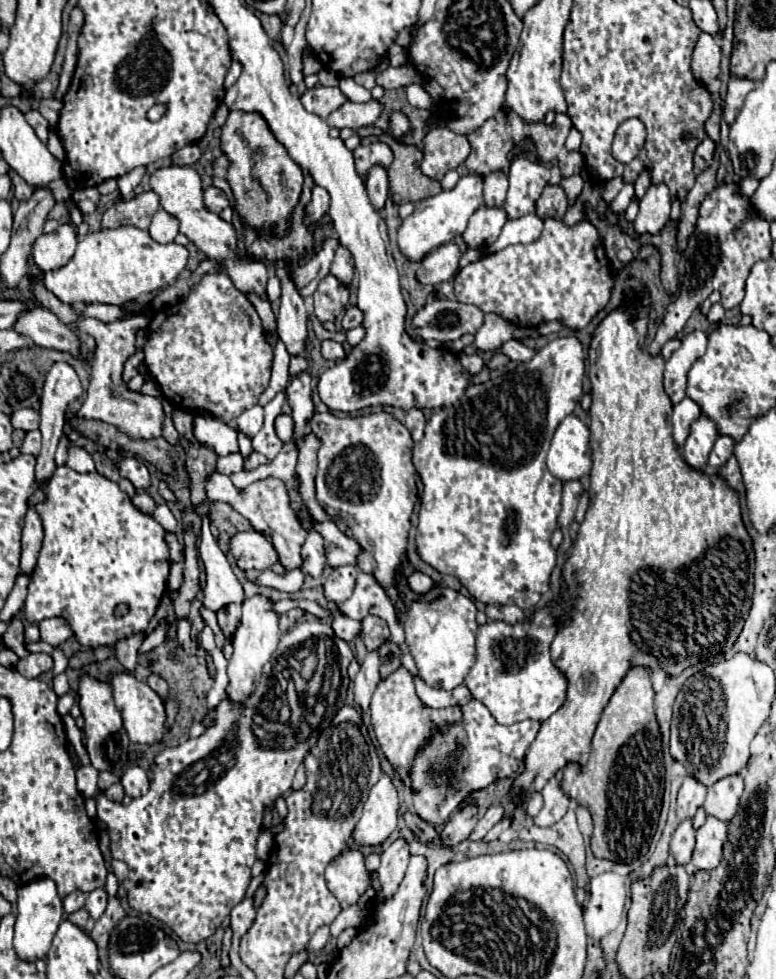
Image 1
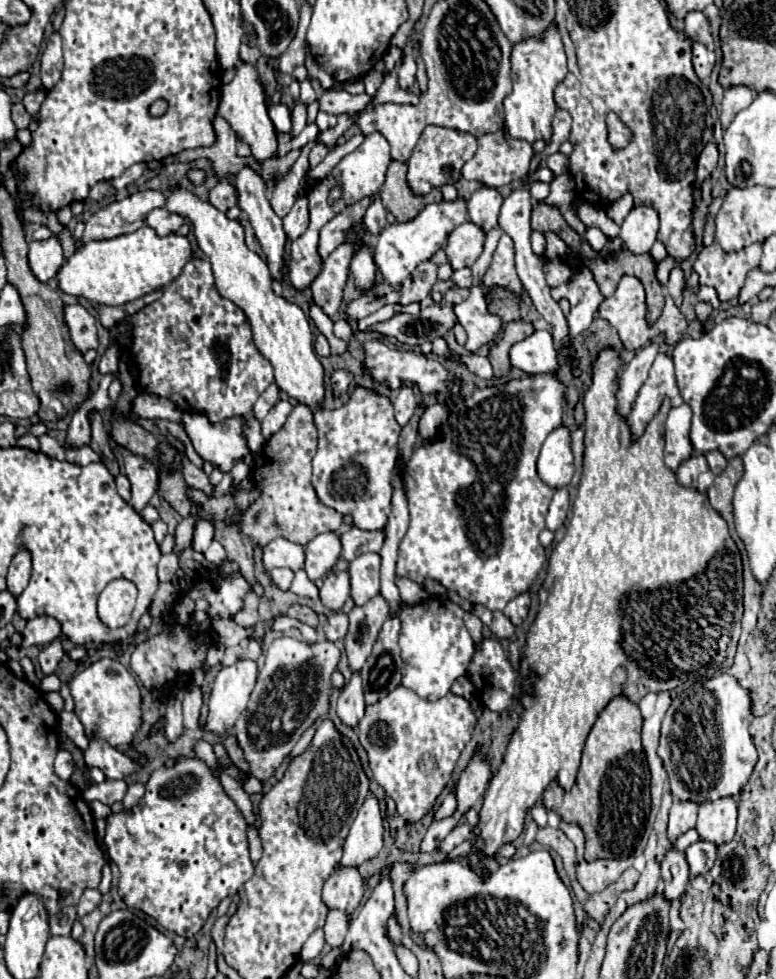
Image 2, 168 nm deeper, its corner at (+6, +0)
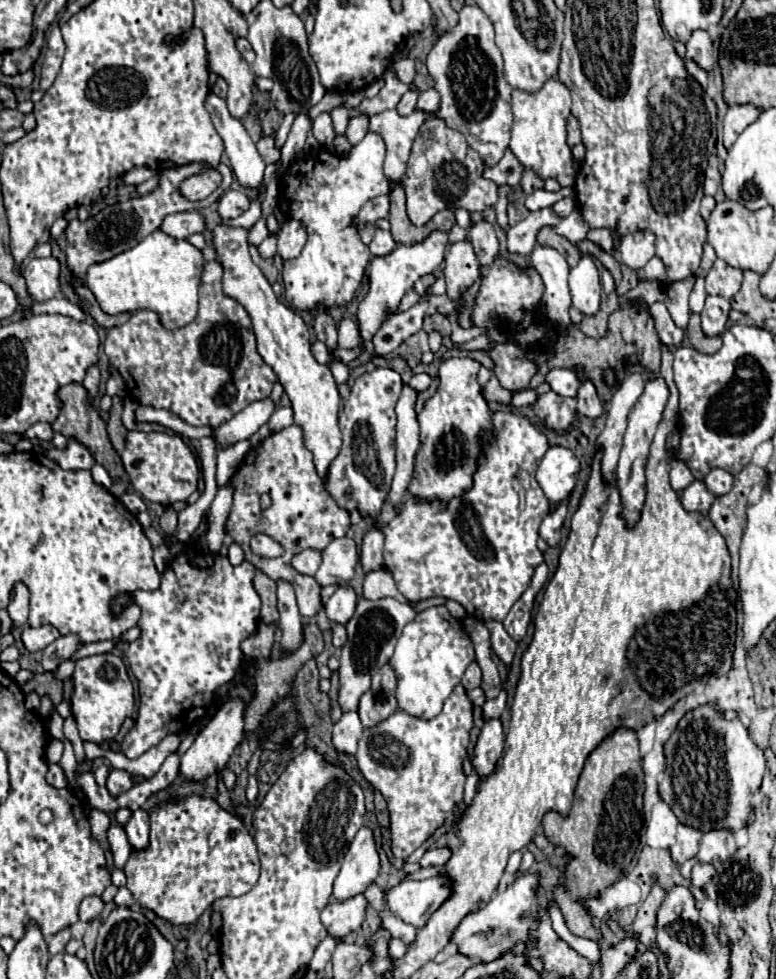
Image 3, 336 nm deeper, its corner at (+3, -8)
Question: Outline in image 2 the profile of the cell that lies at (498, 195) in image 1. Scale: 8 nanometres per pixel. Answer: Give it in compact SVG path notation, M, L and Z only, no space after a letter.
M480 186L468 200L468 214L474 224L480 224L486 232L496 226L498 212L502 206L502 196L496 188Z

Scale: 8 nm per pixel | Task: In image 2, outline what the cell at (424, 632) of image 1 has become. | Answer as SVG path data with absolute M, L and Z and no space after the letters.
M428 598L422 604L402 606L400 620L400 650L404 660L402 684L414 690L420 698L438 700L450 692L450 686L456 678L466 674L474 652L474 640L468 634L462 622L464 610L454 604L452 600L442 598Z

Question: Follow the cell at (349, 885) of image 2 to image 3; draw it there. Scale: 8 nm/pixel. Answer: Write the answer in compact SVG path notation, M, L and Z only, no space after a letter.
M363 894L345 900L343 904L331 900L327 908L321 912L321 922L327 928L329 936L333 936L335 940L343 940L347 934L361 928L365 910L367 910L367 900Z

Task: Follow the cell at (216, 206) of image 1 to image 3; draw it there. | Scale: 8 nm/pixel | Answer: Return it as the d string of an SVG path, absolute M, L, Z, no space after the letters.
M227 190L219 200L219 216L223 218L223 222L229 222L231 218L237 218L239 214L243 214L249 208L249 204L251 202L243 192Z

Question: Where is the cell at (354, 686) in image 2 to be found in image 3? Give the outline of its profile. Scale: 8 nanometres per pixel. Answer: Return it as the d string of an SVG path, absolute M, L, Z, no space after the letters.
M345 712L341 720L333 726L333 746L337 748L337 752L355 754L361 732L363 732L363 724L359 720L359 714Z

